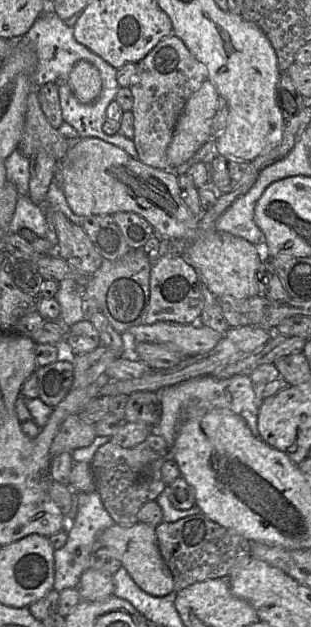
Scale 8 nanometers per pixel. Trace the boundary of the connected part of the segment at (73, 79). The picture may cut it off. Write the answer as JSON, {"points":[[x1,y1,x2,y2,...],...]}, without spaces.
{"points":[[86,60,75,63,68,76,68,84,75,97,83,104,95,102,102,92,100,72]]}

